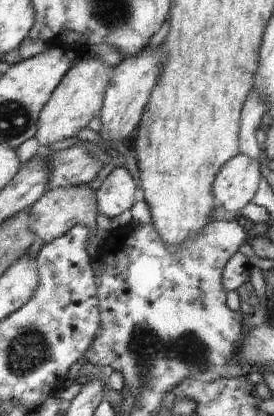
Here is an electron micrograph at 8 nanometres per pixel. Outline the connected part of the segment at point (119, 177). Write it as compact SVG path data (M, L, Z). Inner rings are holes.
M125 167L114 168L95 191L99 213L116 217L130 209L139 198L139 184Z

